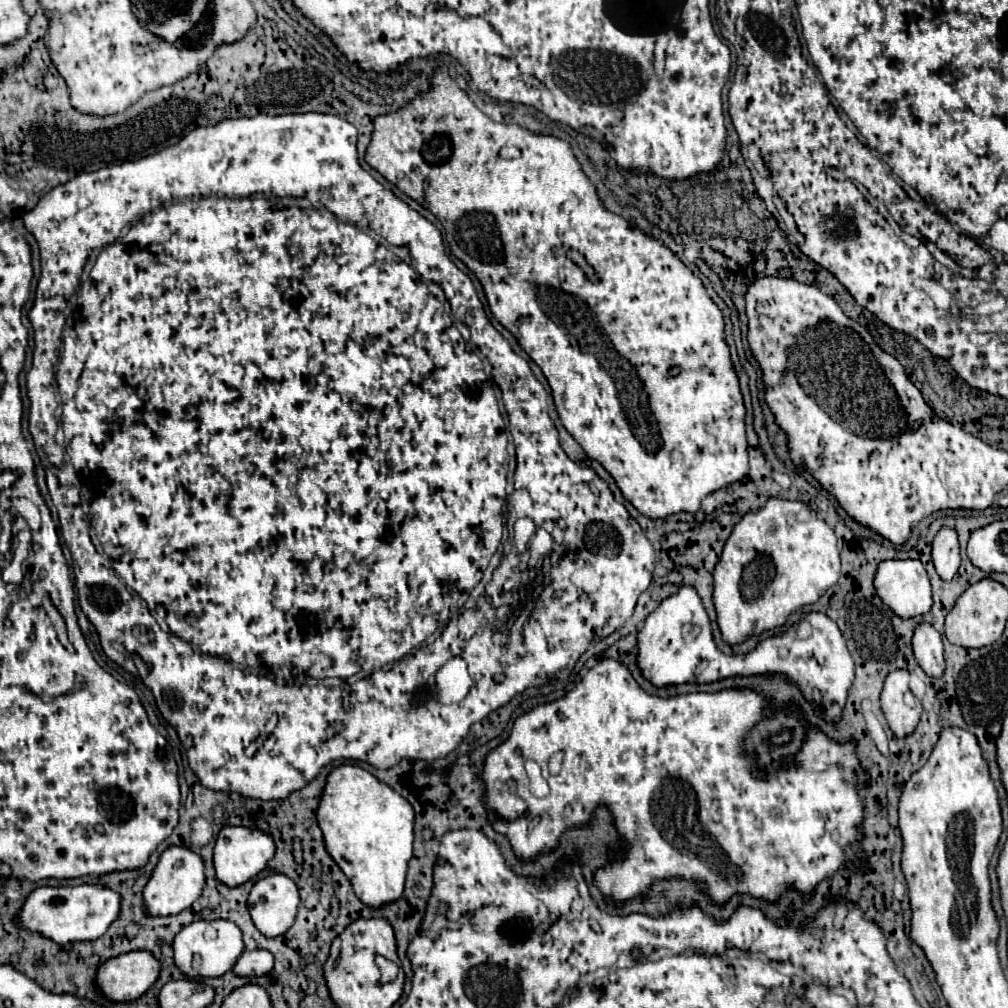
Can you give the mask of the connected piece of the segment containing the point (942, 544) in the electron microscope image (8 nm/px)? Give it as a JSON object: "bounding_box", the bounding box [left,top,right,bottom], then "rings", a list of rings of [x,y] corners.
{"bounding_box":[932,528,960,582],"rings":[[[940,528],[932,544],[932,560],[942,582],[950,582],[960,566],[958,534],[952,528]]]}

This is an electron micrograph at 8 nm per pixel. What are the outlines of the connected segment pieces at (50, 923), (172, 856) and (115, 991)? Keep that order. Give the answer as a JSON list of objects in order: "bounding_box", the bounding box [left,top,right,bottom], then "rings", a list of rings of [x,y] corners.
[{"bounding_box":[14,886,120,944],"rings":[[[38,886],[28,894],[22,908],[14,916],[14,922],[30,932],[50,938],[56,944],[68,944],[76,940],[96,940],[100,938],[112,920],[120,914],[120,896],[104,886]]]},{"bounding_box":[144,846,204,916],"rings":[[[170,846],[162,852],[148,884],[144,886],[144,910],[150,916],[172,916],[190,908],[204,888],[204,864],[198,854],[182,846]]]},{"bounding_box":[96,952,160,1002],"rings":[[[126,952],[100,964],[96,986],[112,1002],[130,1002],[140,998],[158,974],[160,962],[150,952]]]}]

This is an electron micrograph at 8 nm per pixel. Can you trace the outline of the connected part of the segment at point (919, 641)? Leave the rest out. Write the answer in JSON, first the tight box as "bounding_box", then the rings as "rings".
{"bounding_box":[912,624,944,678],"rings":[[[920,624],[920,628],[916,628],[914,638],[912,638],[912,646],[914,646],[914,656],[920,664],[920,668],[932,676],[932,678],[940,678],[944,674],[944,646],[942,646],[942,636],[930,626],[930,624]]]}

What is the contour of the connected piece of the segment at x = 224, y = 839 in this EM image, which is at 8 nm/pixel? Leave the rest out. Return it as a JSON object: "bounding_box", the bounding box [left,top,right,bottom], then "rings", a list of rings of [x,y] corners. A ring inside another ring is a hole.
{"bounding_box":[214,826,274,888],"rings":[[[226,826],[220,830],[214,846],[216,878],[230,888],[240,886],[250,878],[254,878],[256,874],[260,874],[272,856],[274,856],[274,844],[268,834],[250,828],[240,828],[240,826]]]}

